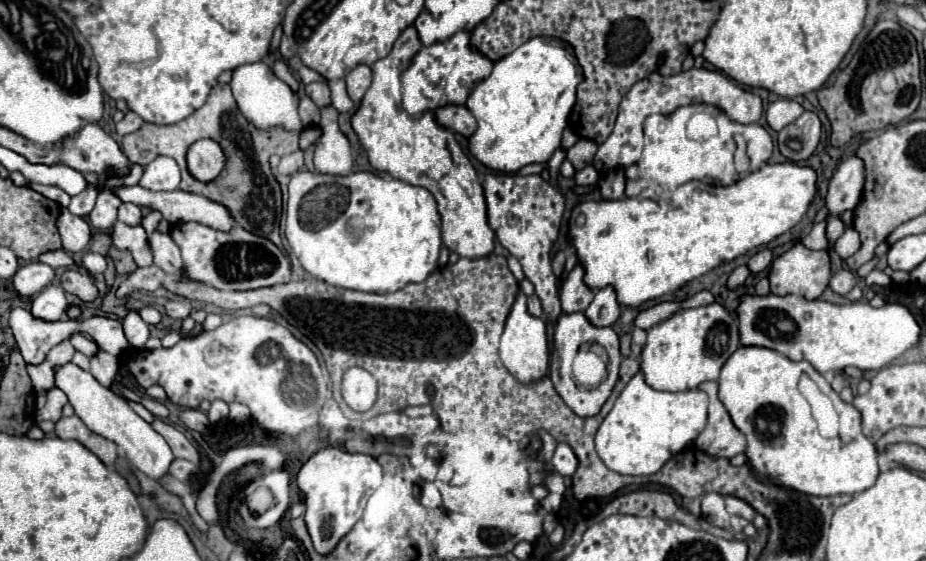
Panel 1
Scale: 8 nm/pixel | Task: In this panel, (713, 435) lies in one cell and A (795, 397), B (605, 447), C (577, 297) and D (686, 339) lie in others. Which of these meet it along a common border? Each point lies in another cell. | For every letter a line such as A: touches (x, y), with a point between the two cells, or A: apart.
A: touches (730, 416)
B: touches (706, 412)
C: apart
D: touches (707, 381)

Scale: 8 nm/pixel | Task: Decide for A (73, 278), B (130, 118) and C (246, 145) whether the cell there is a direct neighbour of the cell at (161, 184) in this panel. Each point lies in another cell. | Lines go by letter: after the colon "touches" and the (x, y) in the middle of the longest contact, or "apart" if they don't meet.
A: apart
B: apart
C: touches (171, 158)

